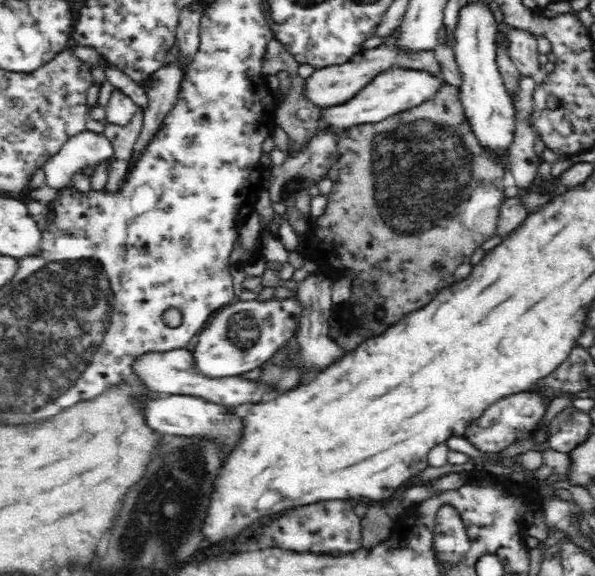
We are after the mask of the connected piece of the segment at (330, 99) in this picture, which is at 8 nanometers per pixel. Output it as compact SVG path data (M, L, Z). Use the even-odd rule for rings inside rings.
M386 43L373 49L364 50L359 55L352 56L347 62L343 64L327 65L324 67L314 67L314 71L310 72L303 80L301 86L301 96L318 107L329 107L334 104L342 103L355 94L359 87L362 87L369 79L373 78L379 72L389 70L390 66L393 68L403 66L405 69L417 69L428 72L431 76L443 78L443 65L437 59L435 50L421 51L417 54L398 54L392 43Z

